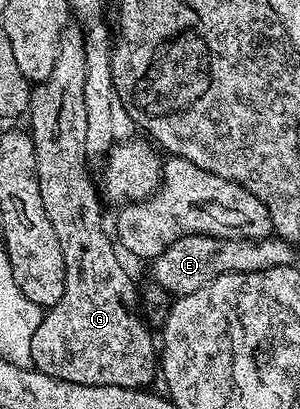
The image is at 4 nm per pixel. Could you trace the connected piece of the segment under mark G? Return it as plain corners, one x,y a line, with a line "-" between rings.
69,25
68,29
60,35
60,51
54,60
54,68
50,72
50,76
42,84
37,85
32,90
32,98
28,102
27,121
32,121
32,130
30,129
30,137
34,144
34,152
36,153
36,171
38,172
38,180
40,181
40,191
42,192
42,208
46,208
46,216
50,220
54,228
54,236
58,236
58,244
62,248
62,260
64,261
64,271
66,272
66,280
64,281
64,291
62,292
62,300
58,300
58,304
54,304
45,313
42,324
38,324
38,328
34,332
34,340
30,340
30,356
32,357
31,365
35,369
42,371
46,376
54,376
58,380
66,380
70,384
84,384
86,386
117,386
118,388
141,388
151,387
152,381
158,378
158,342
152,339
152,334
148,331
149,323
146,321
145,315
141,313
142,298
136,294
136,286
132,283
132,278
128,275
126,267
120,263
120,258
116,255
117,247
114,245
113,239
104,231
104,218
100,215
100,198
96,195
96,186
88,179
88,166
84,145
86,144
86,100
84,99
84,85
86,84
86,52
84,51
84,32
79,25

